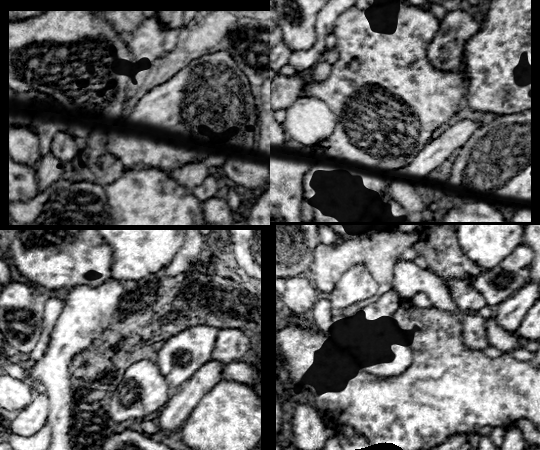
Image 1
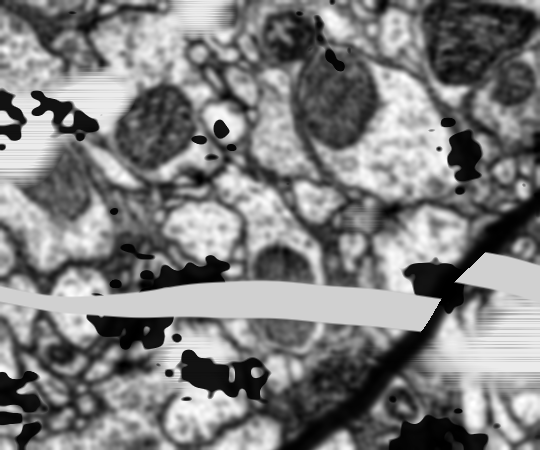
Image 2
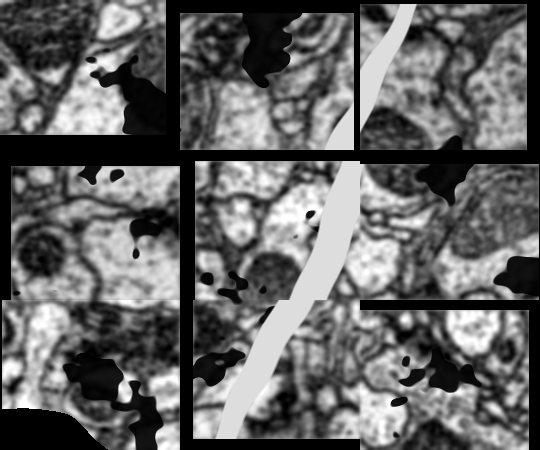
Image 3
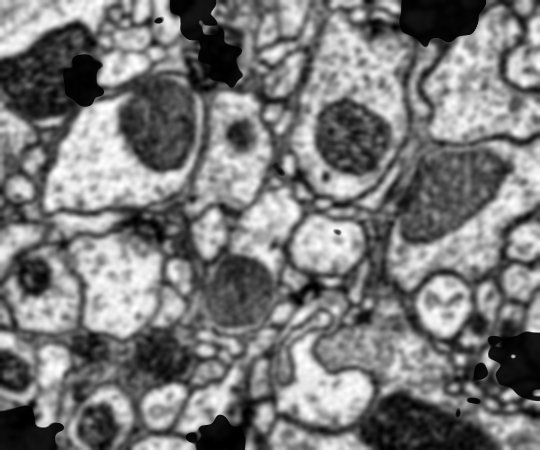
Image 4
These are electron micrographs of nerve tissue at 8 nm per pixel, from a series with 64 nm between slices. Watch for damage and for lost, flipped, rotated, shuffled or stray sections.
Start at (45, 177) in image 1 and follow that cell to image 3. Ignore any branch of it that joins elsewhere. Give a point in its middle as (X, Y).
(19, 184)

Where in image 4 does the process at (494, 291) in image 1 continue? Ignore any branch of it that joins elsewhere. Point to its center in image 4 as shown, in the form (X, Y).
(489, 299)

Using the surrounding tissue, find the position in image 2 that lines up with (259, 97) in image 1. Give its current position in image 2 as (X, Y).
(290, 83)

